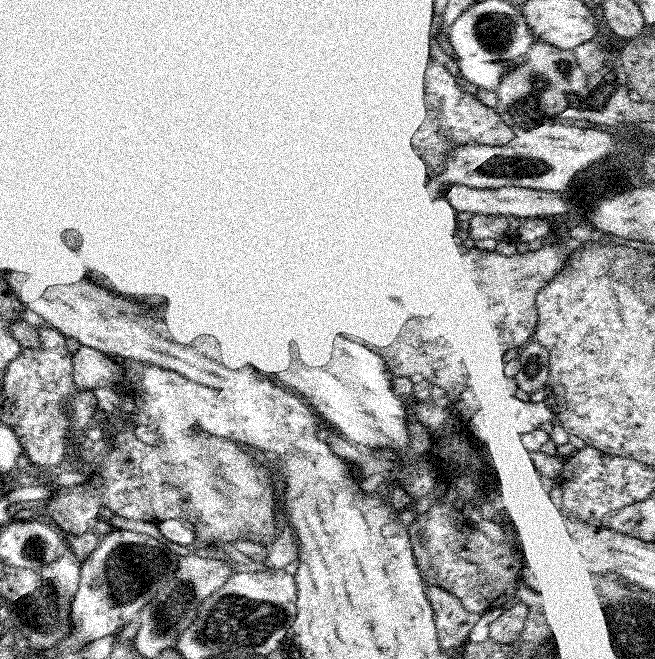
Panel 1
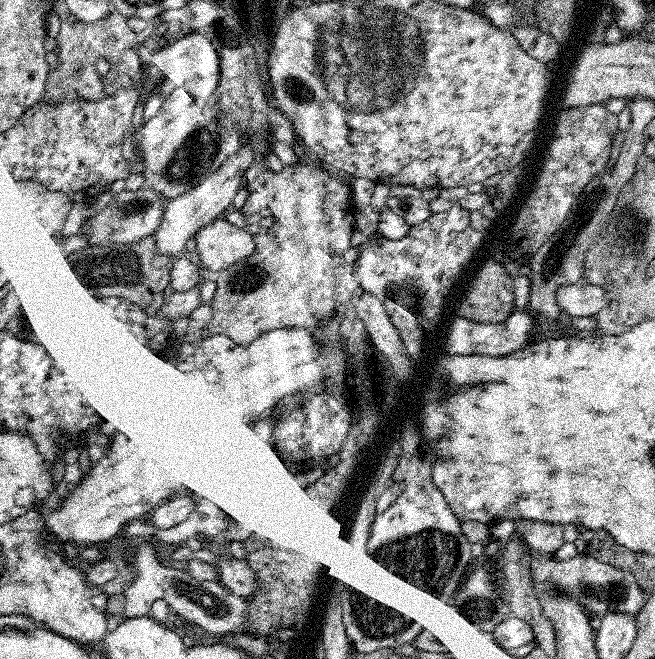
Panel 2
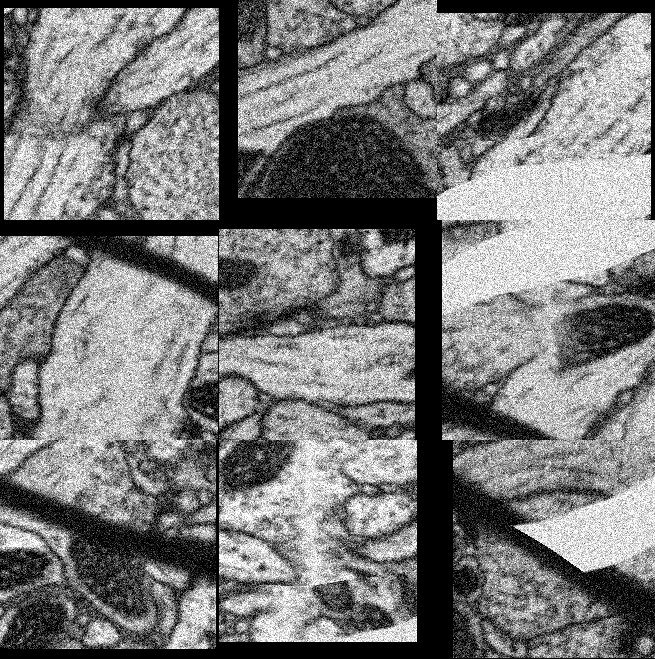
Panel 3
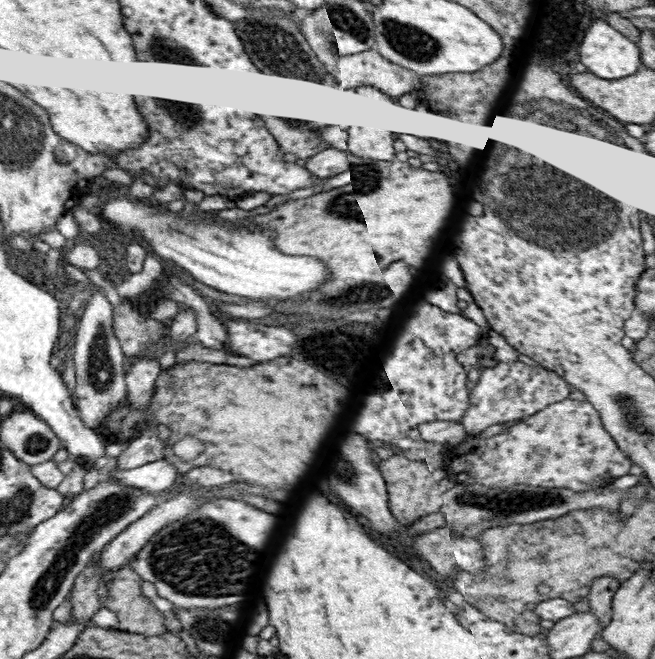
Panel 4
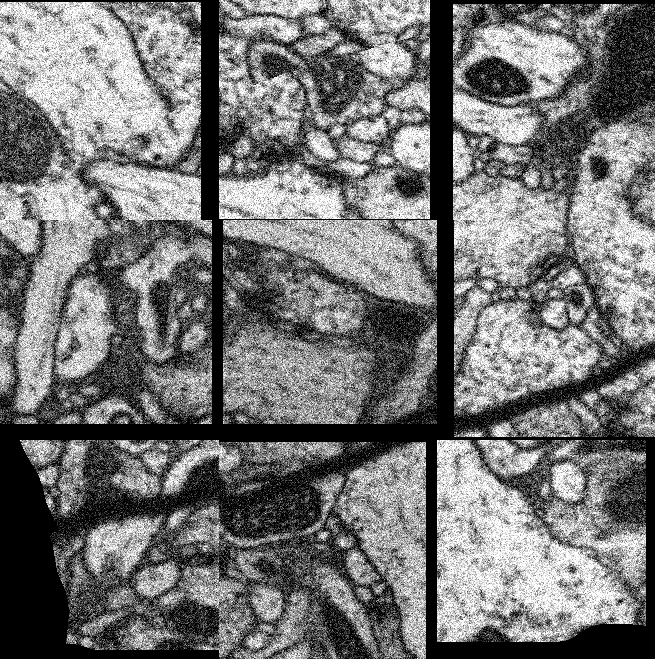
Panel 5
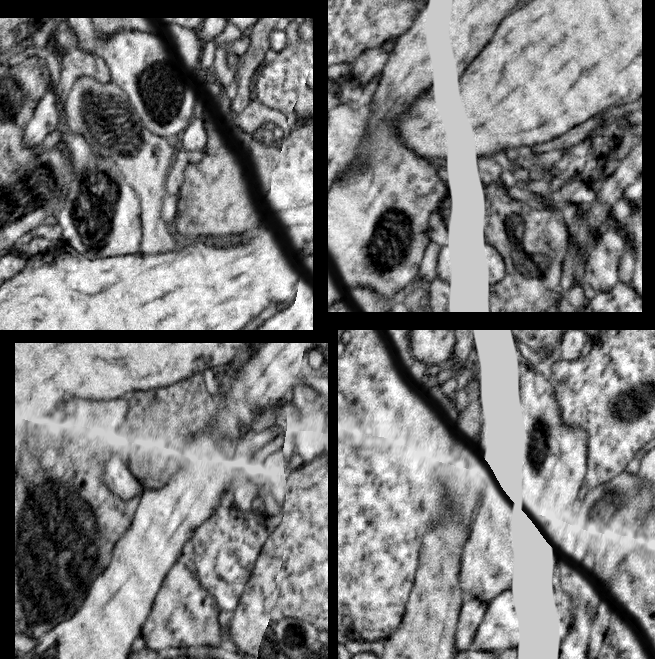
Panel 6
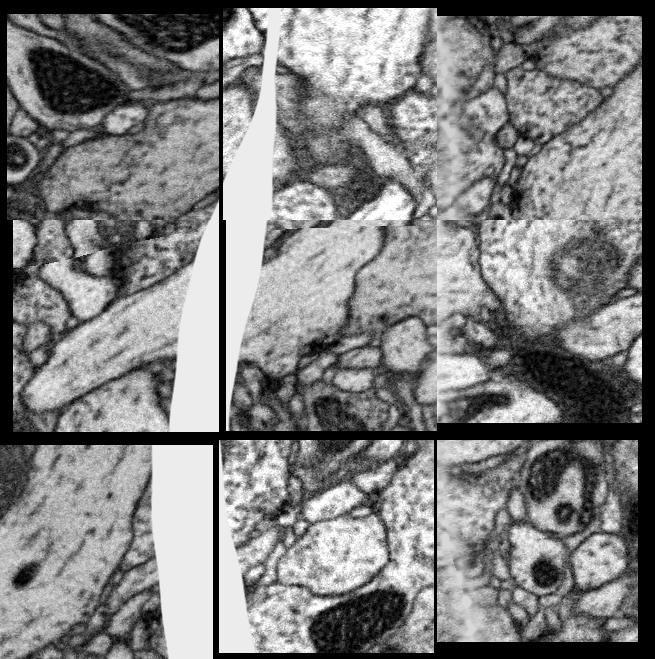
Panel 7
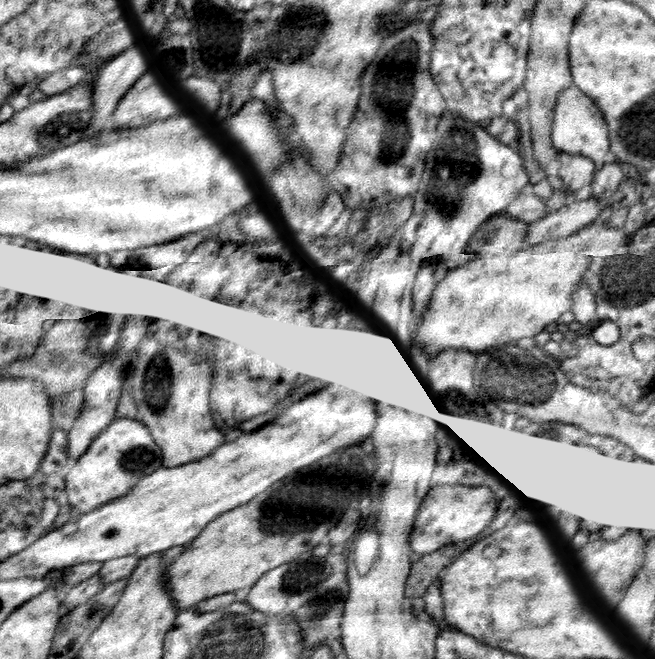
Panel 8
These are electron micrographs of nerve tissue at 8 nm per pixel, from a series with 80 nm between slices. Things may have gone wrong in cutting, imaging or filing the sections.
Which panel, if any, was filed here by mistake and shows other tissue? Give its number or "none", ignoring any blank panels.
8

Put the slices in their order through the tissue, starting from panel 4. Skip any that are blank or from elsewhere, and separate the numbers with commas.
4, 2, 5, 7, 1, 6, 3

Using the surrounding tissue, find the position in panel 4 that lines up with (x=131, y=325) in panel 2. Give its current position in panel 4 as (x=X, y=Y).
(x=245, y=152)

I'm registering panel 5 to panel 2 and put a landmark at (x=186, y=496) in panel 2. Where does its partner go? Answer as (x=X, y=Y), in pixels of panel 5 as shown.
(x=261, y=256)

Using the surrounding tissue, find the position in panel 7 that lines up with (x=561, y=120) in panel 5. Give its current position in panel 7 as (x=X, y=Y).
(x=495, y=365)

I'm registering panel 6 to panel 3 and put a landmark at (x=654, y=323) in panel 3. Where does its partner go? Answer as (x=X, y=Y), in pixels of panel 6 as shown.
(x=397, y=199)

